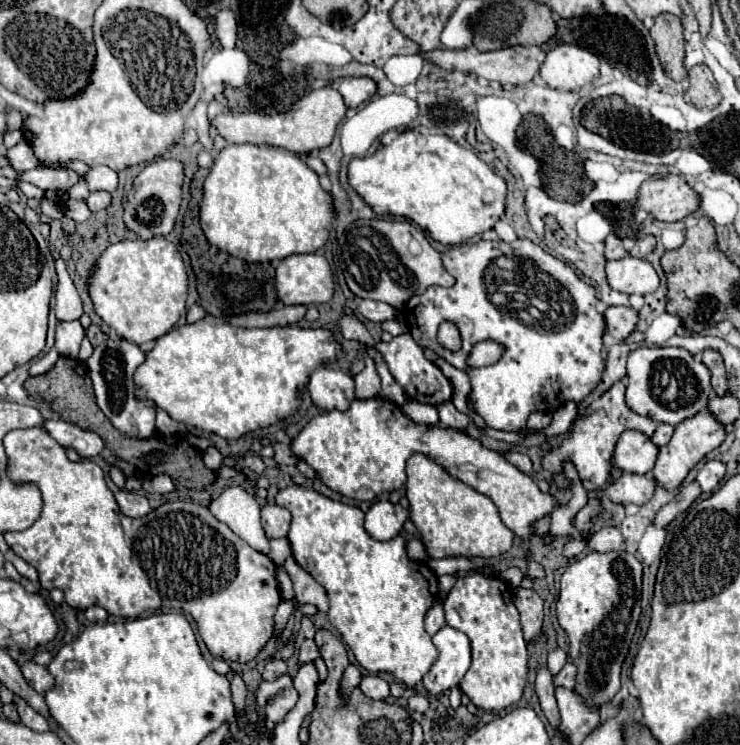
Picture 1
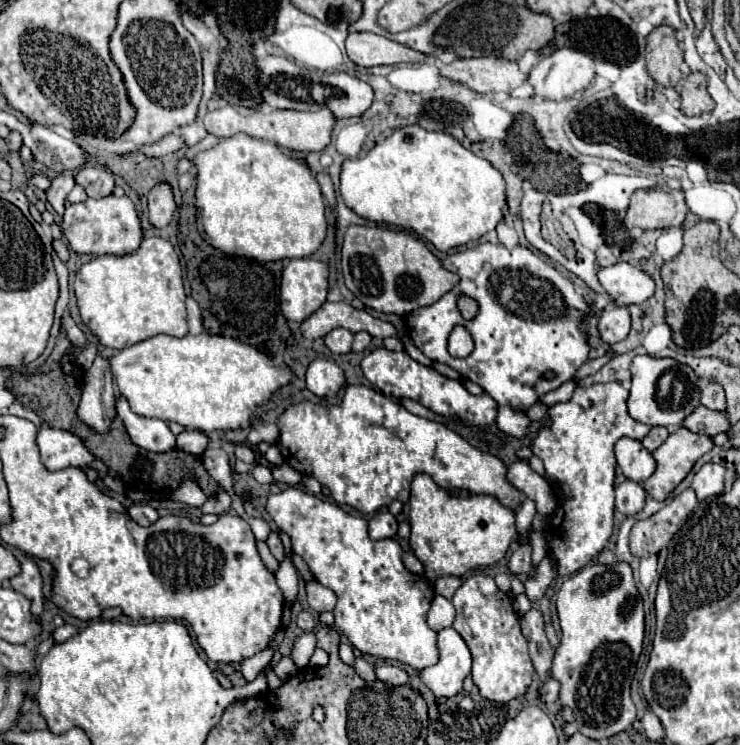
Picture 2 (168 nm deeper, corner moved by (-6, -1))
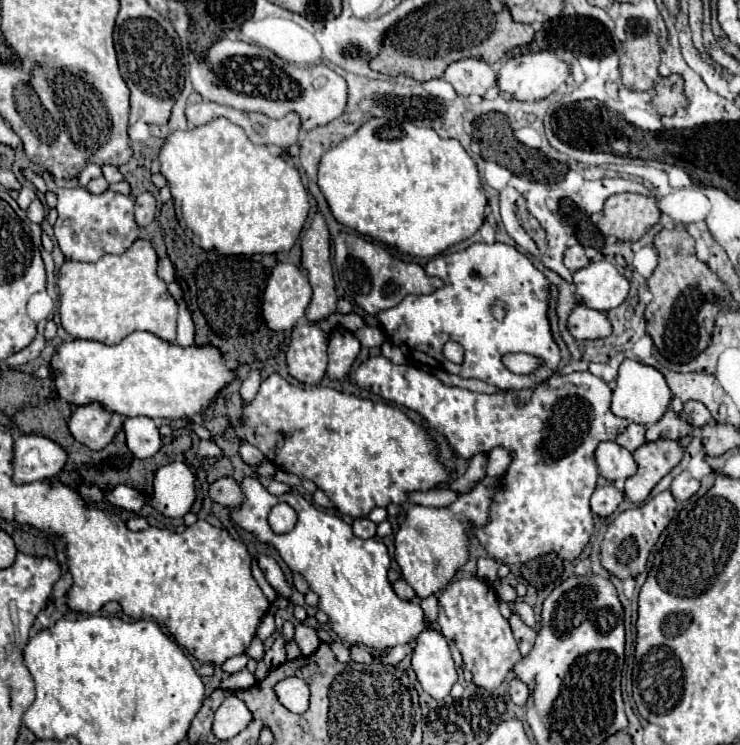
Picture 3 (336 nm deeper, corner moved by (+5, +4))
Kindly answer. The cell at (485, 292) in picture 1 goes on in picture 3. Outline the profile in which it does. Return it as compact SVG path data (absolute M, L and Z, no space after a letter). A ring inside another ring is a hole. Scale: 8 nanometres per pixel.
M474 243L464 251L452 253L452 255L438 255L426 265L426 273L430 277L440 277L444 281L444 287L432 295L406 295L396 307L386 309L376 315L380 329L384 329L388 343L394 347L398 345L402 353L408 359L414 359L422 365L430 365L432 369L446 369L448 373L454 373L458 377L474 377L482 379L500 391L504 389L524 389L524 387L536 387L544 383L550 375L554 375L558 363L560 363L560 349L552 339L550 323L548 323L548 279L542 271L538 271L532 261L518 253L514 247L504 243ZM446 341L456 341L464 347L464 363L454 365L442 355L442 347ZM504 353L534 353L538 359L542 359L542 365L528 375L514 375L508 371L502 363Z

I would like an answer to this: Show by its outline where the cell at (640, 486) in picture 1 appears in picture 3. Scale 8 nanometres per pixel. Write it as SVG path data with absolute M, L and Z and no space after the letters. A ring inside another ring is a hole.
M606 485L592 493L590 509L598 517L608 517L616 511L616 507L622 503L622 499L624 499L624 493L620 489L616 489L614 485Z

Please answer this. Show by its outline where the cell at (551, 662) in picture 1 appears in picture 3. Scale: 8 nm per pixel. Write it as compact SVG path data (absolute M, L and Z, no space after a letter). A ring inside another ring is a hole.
M516 601L516 603L514 603L514 613L516 613L516 615L518 615L526 625L530 625L530 627L536 625L534 611L532 611L530 605L526 605L526 603L522 603L522 601Z

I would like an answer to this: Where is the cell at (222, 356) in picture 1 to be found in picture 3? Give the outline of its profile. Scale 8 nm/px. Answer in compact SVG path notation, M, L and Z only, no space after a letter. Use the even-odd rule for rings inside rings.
M136 331L130 333L118 345L104 345L98 341L64 341L56 345L56 351L48 363L48 369L56 373L54 377L54 399L64 399L70 405L88 405L100 403L106 411L118 413L122 417L168 417L168 419L192 419L194 415L204 413L204 409L214 401L216 393L234 379L234 373L222 363L220 351L216 347L178 347L162 341L160 337Z

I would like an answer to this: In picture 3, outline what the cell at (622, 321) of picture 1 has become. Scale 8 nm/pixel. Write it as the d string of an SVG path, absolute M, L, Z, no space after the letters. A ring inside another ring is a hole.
M578 303L572 309L566 327L574 339L600 339L608 335L608 331L612 329L606 313L592 311L590 307L584 307L582 303Z

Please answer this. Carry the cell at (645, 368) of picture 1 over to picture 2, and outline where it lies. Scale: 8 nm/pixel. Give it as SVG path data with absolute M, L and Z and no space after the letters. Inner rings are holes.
M649 354L635 356L631 364L631 394L627 400L627 408L631 418L649 424L649 426L665 426L677 428L683 420L699 406L701 390L699 390L699 376L693 372L691 366L681 364L673 358L653 358Z

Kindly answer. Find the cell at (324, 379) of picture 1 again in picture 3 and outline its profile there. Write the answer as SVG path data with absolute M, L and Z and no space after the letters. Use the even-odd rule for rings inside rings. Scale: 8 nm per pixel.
M298 323L292 329L286 363L288 373L304 385L316 385L326 373L326 333L312 323Z

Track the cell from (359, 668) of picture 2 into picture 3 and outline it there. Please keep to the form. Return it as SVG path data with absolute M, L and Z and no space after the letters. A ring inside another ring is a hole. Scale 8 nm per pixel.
M338 639L330 641L330 649L334 651L334 655L336 655L340 661L344 661L344 663L350 661L350 651L348 651L348 647L346 647L342 641L338 641Z

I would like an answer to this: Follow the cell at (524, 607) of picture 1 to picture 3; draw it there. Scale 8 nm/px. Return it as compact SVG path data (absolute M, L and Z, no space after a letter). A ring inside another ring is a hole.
M512 615L512 617L510 617L510 629L512 629L514 637L518 637L520 653L522 653L522 655L528 655L530 649L532 649L534 639L536 639L536 631L530 629L528 625L524 625L518 615Z

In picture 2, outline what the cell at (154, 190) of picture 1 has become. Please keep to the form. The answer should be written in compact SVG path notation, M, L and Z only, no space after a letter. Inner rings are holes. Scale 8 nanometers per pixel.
M157 182L147 194L147 218L155 228L165 228L177 210L173 188L167 182Z

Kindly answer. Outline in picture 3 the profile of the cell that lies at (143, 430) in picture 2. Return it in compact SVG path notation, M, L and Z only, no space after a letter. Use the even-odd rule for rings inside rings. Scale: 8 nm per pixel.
M148 417L124 419L124 433L126 433L128 449L140 459L156 455L162 447L158 427Z

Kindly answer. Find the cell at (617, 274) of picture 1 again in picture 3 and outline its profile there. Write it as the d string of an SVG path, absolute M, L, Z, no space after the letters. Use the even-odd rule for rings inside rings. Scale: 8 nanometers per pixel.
M592 261L574 273L574 289L580 303L596 311L610 311L628 297L628 279L608 261Z

